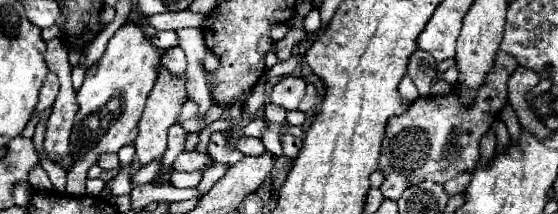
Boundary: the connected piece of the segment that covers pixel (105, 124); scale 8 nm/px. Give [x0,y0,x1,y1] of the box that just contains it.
[66,24,160,196]

